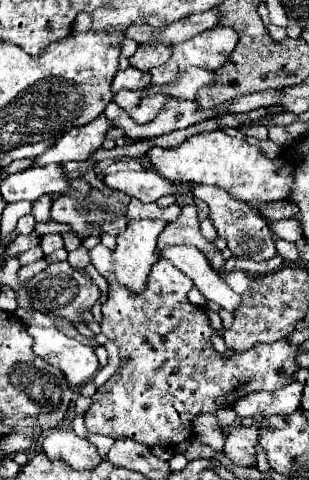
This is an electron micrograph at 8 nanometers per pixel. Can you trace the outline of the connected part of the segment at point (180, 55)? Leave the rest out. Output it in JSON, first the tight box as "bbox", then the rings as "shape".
{"bbox":[151,27,237,83],"shape":[[[213,27],[193,39],[177,43],[167,63],[151,69],[153,83],[171,83],[185,67],[203,67],[217,71],[237,45],[237,33],[231,27]]]}

